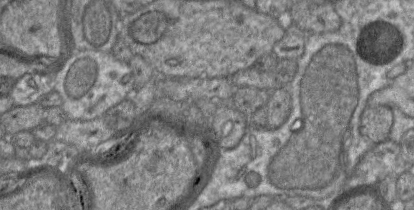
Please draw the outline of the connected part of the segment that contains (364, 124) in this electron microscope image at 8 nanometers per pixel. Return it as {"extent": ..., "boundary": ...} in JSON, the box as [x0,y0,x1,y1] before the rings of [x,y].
{"extent":[360,106,393,144],"boundary":[[[367,106],[362,113],[360,121],[360,133],[375,144],[389,139],[393,125],[393,112],[388,106]]]}

